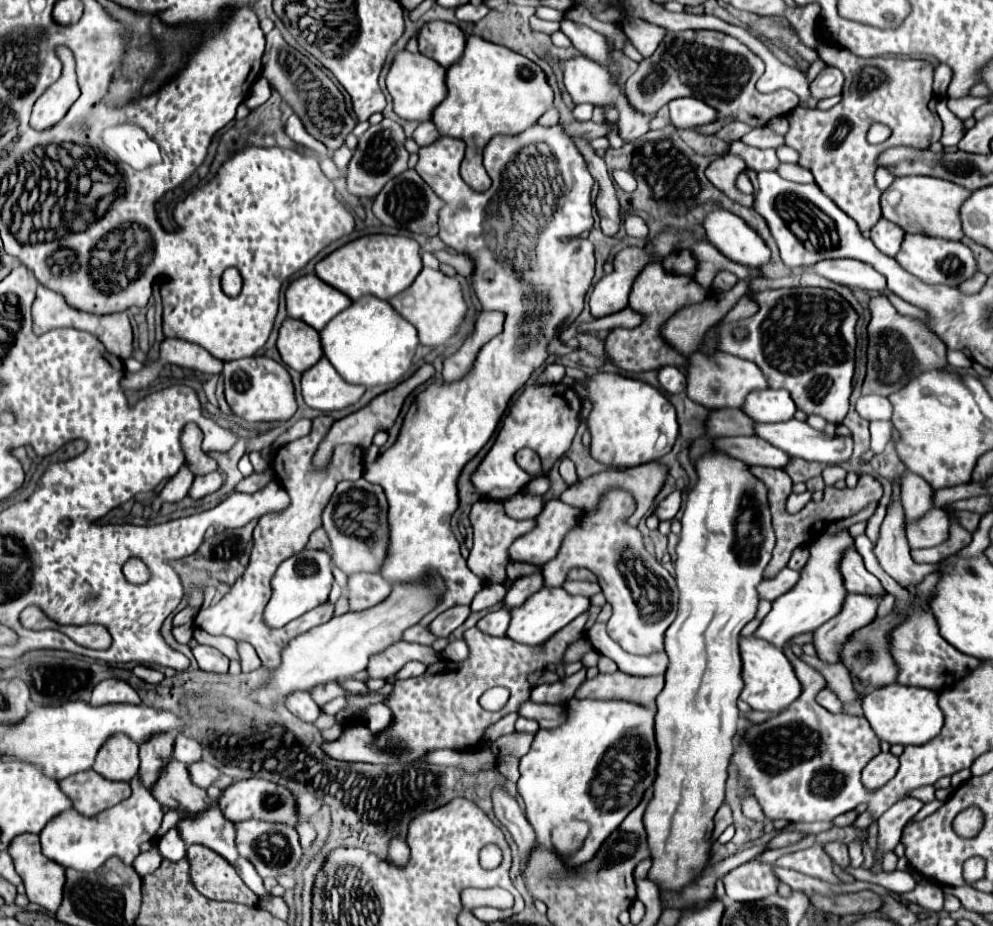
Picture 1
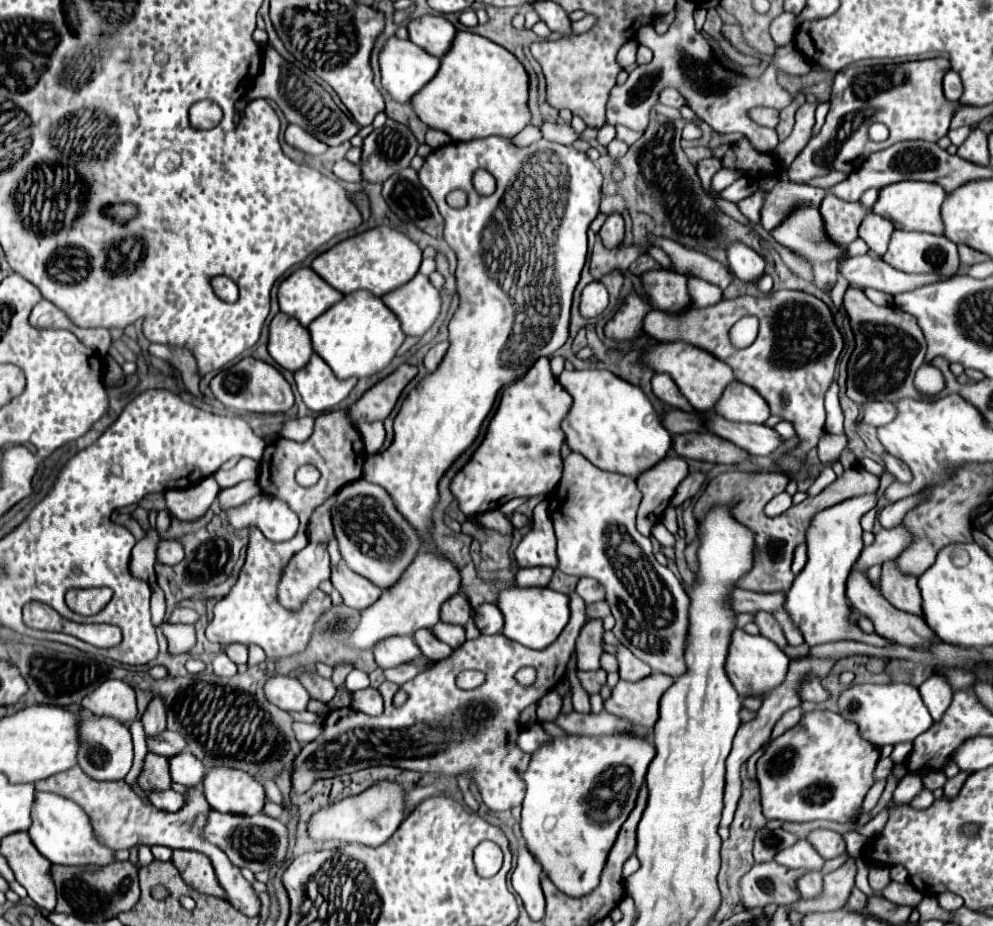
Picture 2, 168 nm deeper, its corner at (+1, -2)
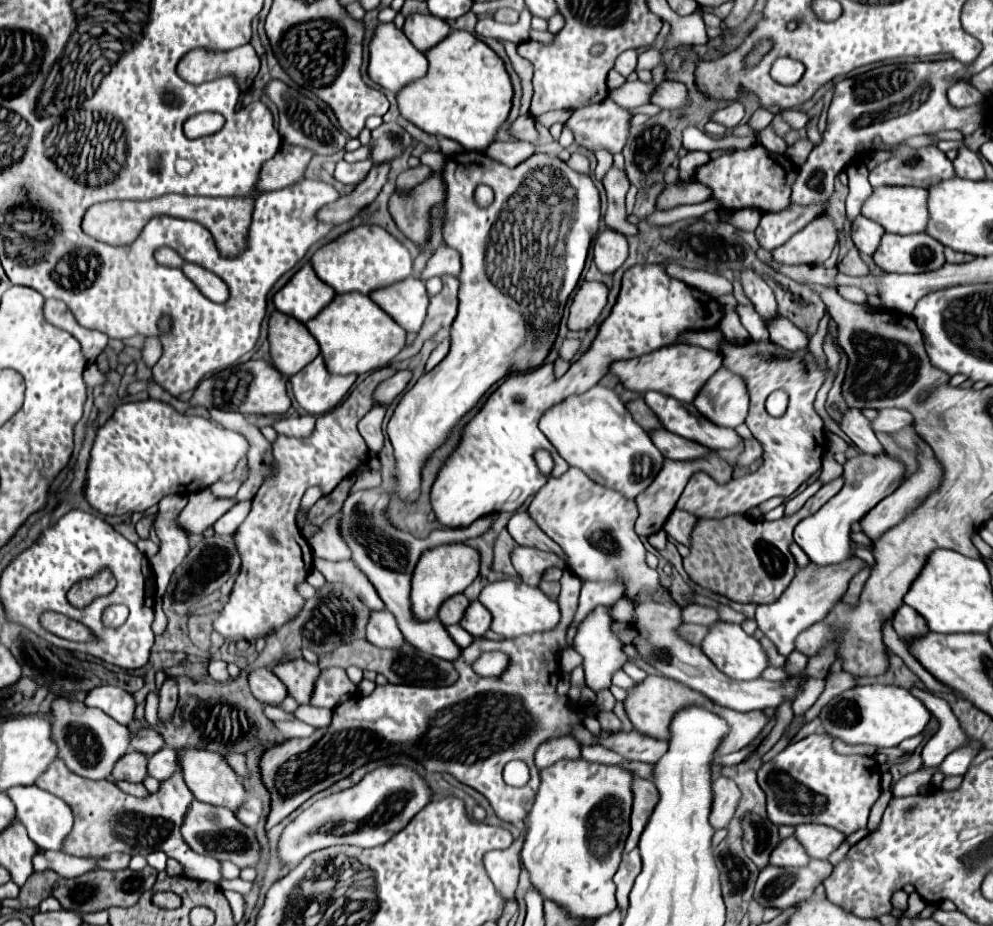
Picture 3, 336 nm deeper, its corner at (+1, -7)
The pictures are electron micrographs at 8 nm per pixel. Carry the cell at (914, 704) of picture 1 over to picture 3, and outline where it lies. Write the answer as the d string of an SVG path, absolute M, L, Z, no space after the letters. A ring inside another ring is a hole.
M871 684L871 686L855 686L835 696L819 714L823 726L835 738L841 738L847 744L869 744L875 748L897 746L905 738L917 736L925 730L931 720L929 710L917 700L909 690L899 686Z

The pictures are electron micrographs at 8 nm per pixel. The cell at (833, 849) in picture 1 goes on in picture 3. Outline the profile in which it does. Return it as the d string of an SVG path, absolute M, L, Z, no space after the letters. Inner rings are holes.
M801 824L795 826L795 838L803 844L811 858L827 860L829 854L843 844L845 834L823 824Z

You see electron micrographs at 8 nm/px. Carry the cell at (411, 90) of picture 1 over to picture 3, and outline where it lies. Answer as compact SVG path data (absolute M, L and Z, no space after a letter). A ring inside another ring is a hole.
M393 22L389 24L379 24L375 30L375 36L369 44L369 76L375 84L379 84L381 88L399 94L401 88L405 88L407 84L411 84L413 80L419 80L427 74L427 58L423 52L419 52L409 40L407 36L395 28Z

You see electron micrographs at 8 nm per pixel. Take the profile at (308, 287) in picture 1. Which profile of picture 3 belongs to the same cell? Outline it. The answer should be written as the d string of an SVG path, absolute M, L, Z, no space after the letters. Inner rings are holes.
M305 264L275 296L275 308L299 322L309 322L315 318L335 296L335 290L319 280L311 268Z

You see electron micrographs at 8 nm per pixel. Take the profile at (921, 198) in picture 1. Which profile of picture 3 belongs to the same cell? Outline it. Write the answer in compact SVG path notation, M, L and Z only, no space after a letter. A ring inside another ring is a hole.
M881 186L863 204L861 214L879 222L891 234L917 234L927 230L927 190L911 186Z

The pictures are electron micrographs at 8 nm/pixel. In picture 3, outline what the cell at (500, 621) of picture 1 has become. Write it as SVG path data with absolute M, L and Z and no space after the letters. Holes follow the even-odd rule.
M475 600L475 602L469 604L469 608L467 608L467 612L465 612L463 620L461 620L461 626L465 630L469 630L469 634L473 634L477 638L477 636L485 636L489 632L491 620L493 620L491 612L479 600Z

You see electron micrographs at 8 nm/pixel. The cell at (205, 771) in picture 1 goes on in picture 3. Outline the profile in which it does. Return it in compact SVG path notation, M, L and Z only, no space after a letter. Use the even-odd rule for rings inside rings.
M163 748L157 754L149 758L149 776L157 780L169 780L175 772L181 772L179 752L173 752L173 748Z

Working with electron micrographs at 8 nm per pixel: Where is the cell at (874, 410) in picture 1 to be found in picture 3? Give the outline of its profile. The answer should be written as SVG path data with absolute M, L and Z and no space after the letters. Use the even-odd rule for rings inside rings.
M883 408L883 410L879 410L877 418L871 420L871 424L873 424L875 432L897 432L903 426L911 424L911 420L913 420L913 416L907 410Z

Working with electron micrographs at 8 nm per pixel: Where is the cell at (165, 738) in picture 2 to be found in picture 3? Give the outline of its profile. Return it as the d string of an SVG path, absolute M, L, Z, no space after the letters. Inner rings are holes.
M145 728L145 730L139 730L131 738L131 748L137 752L143 752L147 756L153 756L153 752L159 752L161 748L165 748L165 740L157 730Z

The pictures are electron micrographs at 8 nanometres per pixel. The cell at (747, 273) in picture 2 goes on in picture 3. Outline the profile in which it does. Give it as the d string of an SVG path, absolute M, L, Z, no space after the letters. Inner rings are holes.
M745 266L741 270L739 280L741 280L745 296L753 302L755 310L763 316L763 320L773 318L777 314L777 302L775 302L775 296L771 292L771 288L765 284L765 280L749 266Z

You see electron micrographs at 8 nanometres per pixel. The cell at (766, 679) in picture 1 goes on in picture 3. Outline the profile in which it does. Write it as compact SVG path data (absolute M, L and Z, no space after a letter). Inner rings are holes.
M727 622L713 624L711 630L709 630L709 634L705 636L705 640L701 642L701 648L709 656L709 660L723 674L727 674L733 680L757 680L757 678L761 678L763 670L769 666L767 652L759 644L759 640L755 640L749 634L745 634L739 624L727 624Z

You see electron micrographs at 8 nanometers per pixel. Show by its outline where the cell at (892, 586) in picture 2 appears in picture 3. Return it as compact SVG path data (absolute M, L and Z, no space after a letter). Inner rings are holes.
M907 604L897 608L893 616L893 628L901 638L913 638L913 636L921 636L929 632L923 616L917 610L909 608Z

